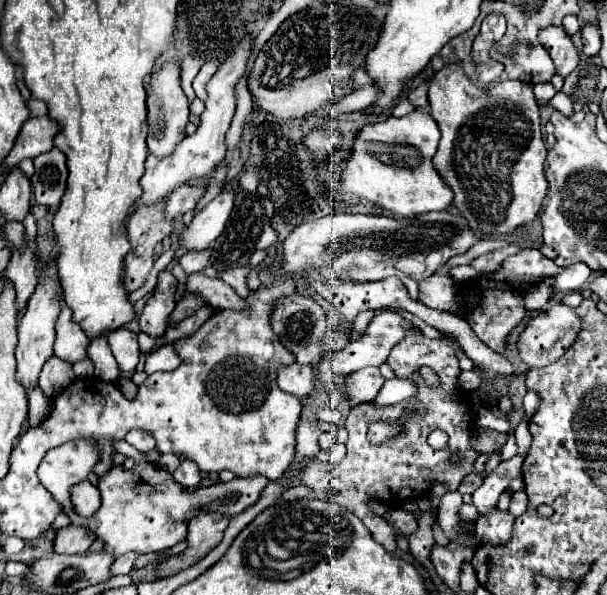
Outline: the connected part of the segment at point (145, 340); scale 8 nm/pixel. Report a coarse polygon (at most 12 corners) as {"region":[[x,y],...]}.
{"region":[[144,332],[138,334],[141,353],[162,343],[163,337],[152,338]]}

